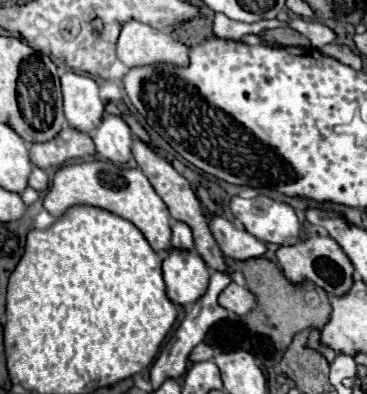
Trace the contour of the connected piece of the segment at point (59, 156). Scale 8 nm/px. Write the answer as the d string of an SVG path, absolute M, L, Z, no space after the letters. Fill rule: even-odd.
M64 127L52 141L34 143L30 147L30 161L40 167L60 167L62 163L78 157L94 155L96 147L90 135L76 131L74 127Z

